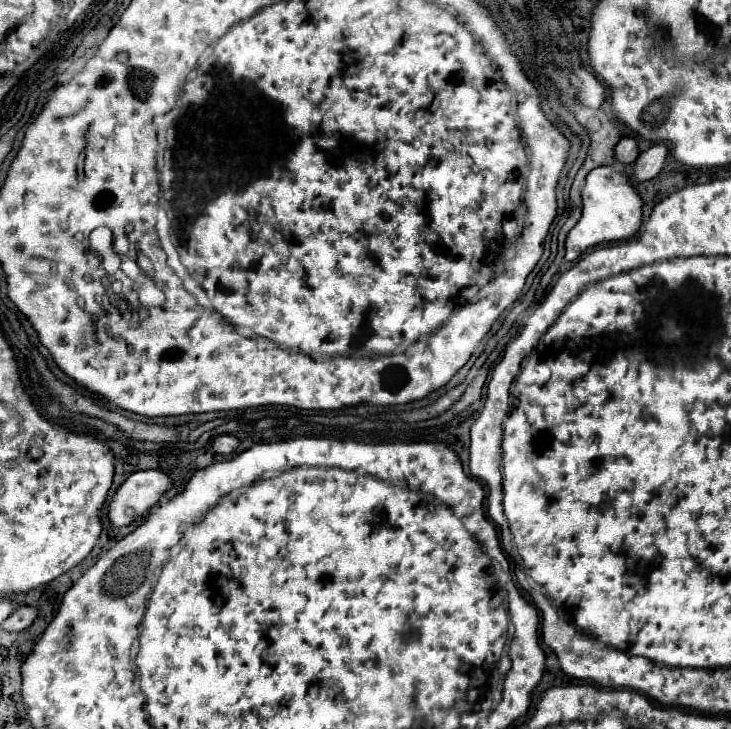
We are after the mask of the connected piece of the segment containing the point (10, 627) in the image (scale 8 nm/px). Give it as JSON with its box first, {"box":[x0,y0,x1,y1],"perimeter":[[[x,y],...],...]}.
{"box":[1,605,39,631],"perimeter":[[[21,605],[11,617],[7,617],[1,627],[5,631],[25,631],[39,615],[39,609],[37,607],[31,607],[31,605]]]}

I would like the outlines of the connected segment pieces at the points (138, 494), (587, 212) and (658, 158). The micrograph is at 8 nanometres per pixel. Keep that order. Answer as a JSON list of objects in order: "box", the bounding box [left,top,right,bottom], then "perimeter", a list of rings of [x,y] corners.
[{"box":[109,471,171,527],"perimeter":[[[137,471],[133,473],[113,495],[109,505],[109,521],[117,527],[131,525],[141,519],[151,507],[155,507],[171,487],[171,479],[165,471]]]},{"box":[565,167,643,261],"perimeter":[[[597,167],[587,175],[587,183],[581,193],[583,215],[579,223],[569,231],[565,241],[565,261],[575,261],[589,247],[631,239],[643,223],[643,199],[631,185],[629,177],[615,167]]]},{"box":[635,143,669,181],"perimeter":[[[663,143],[651,145],[645,153],[641,153],[635,161],[635,177],[639,181],[649,181],[659,175],[659,171],[665,167],[669,149]]]}]

